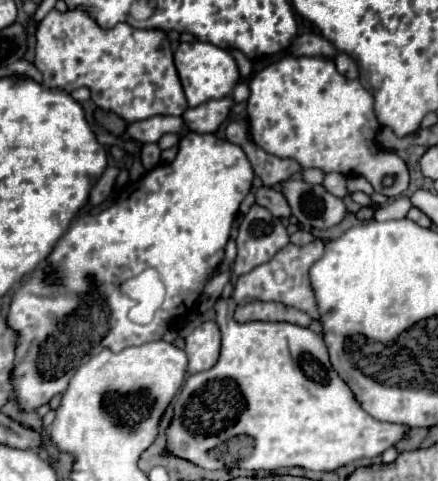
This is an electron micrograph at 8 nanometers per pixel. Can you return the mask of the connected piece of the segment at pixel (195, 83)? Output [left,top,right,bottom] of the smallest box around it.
[174,42,240,108]

